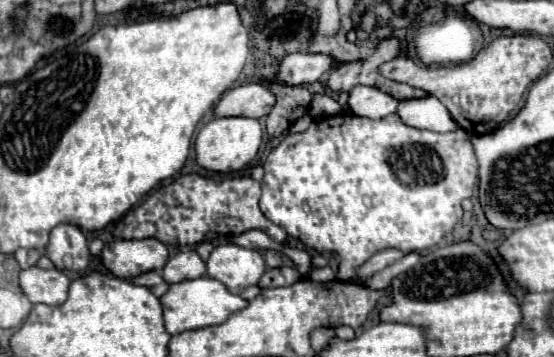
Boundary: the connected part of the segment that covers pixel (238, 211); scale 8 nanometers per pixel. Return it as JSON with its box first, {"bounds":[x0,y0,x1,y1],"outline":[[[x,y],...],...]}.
{"bounds":[114,175,288,247],"outline":[[[182,175],[170,185],[156,189],[136,209],[128,211],[114,227],[116,239],[160,239],[172,245],[198,245],[208,231],[218,233],[218,227],[232,227],[232,233],[262,229],[270,239],[288,247],[288,235],[282,227],[268,221],[260,207],[260,183],[252,177],[226,177],[220,181],[200,175]]]}

